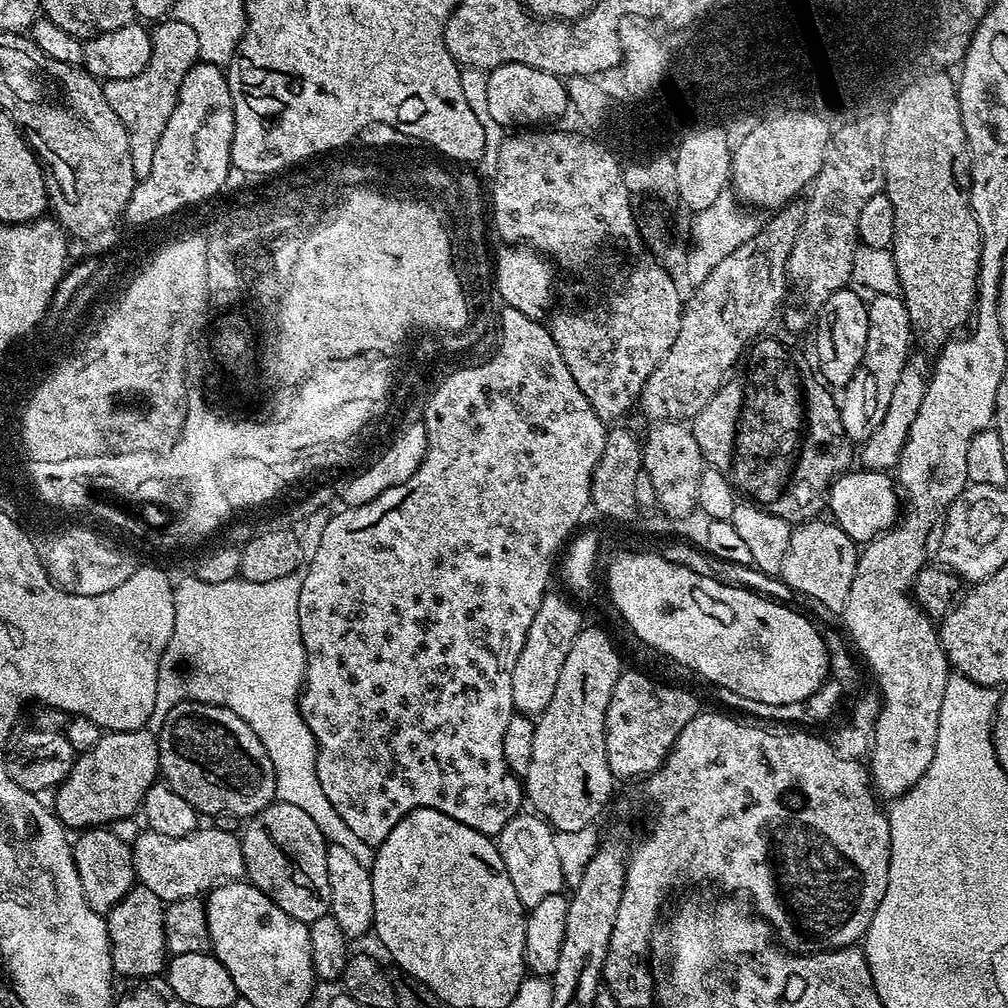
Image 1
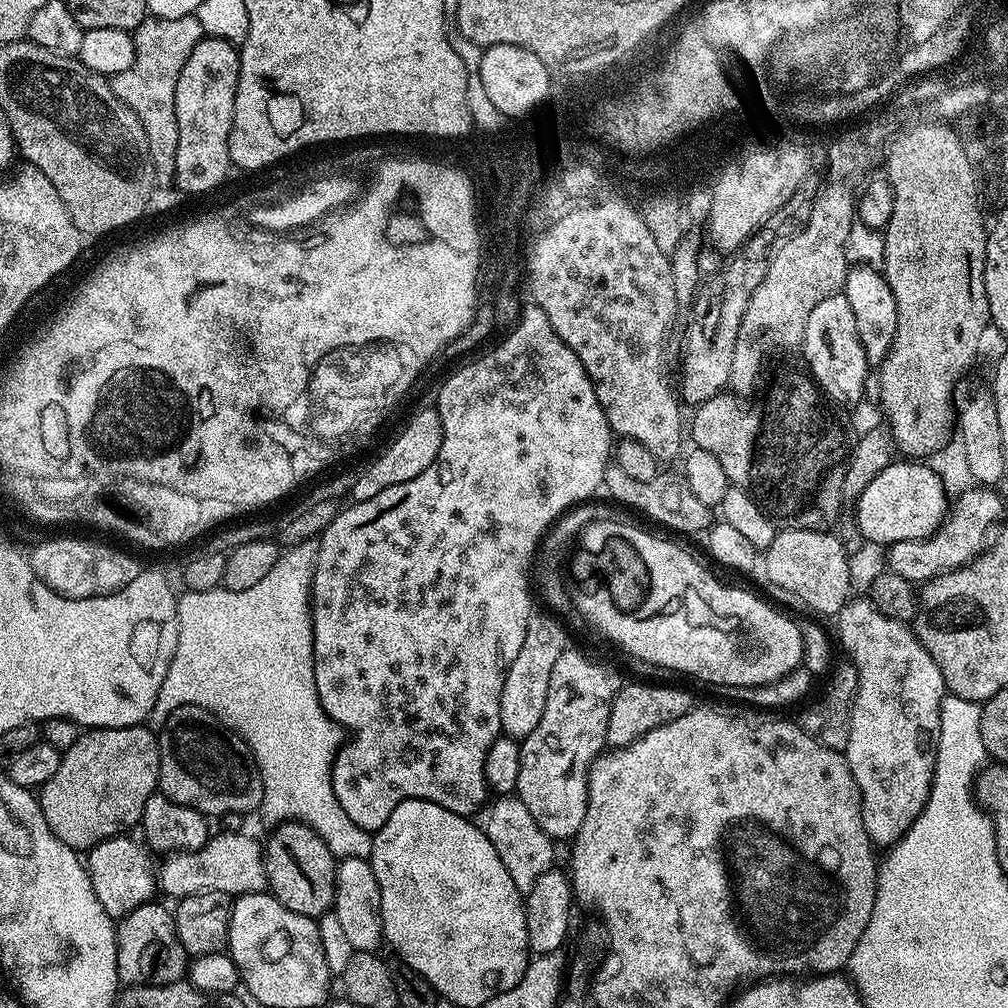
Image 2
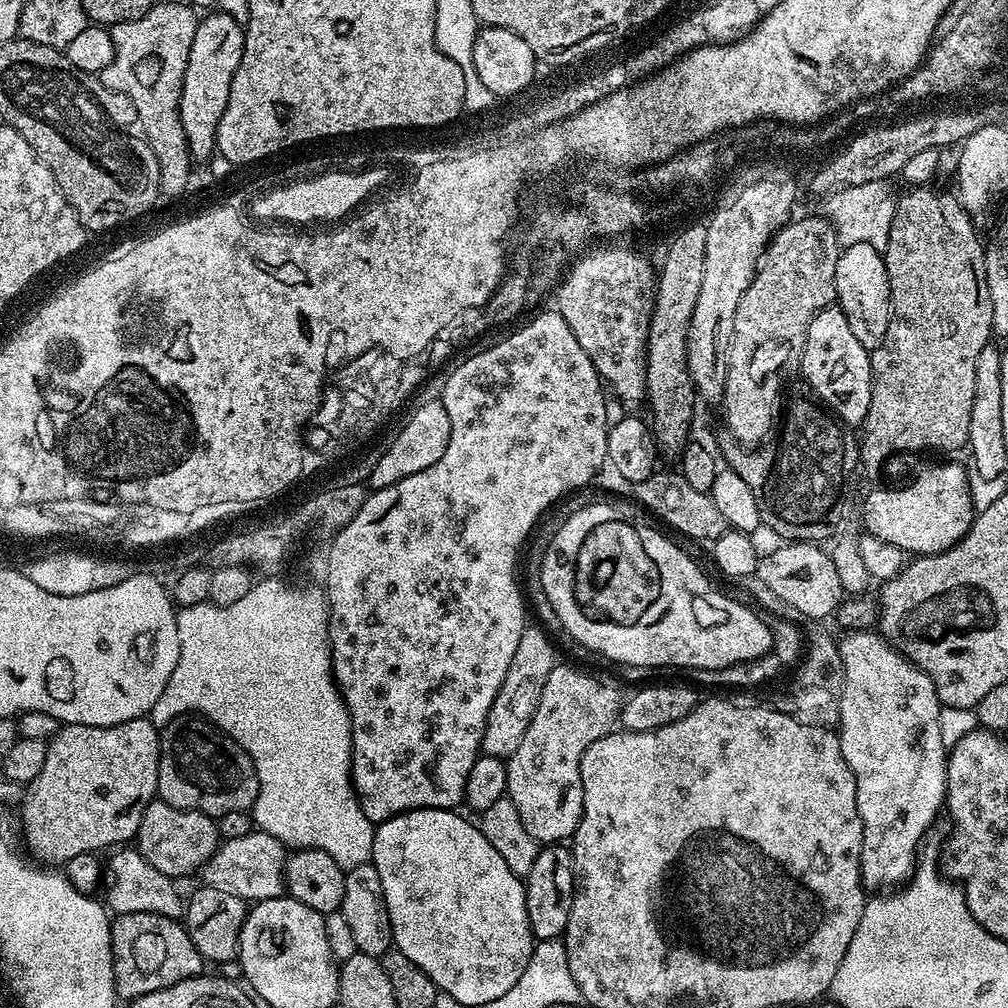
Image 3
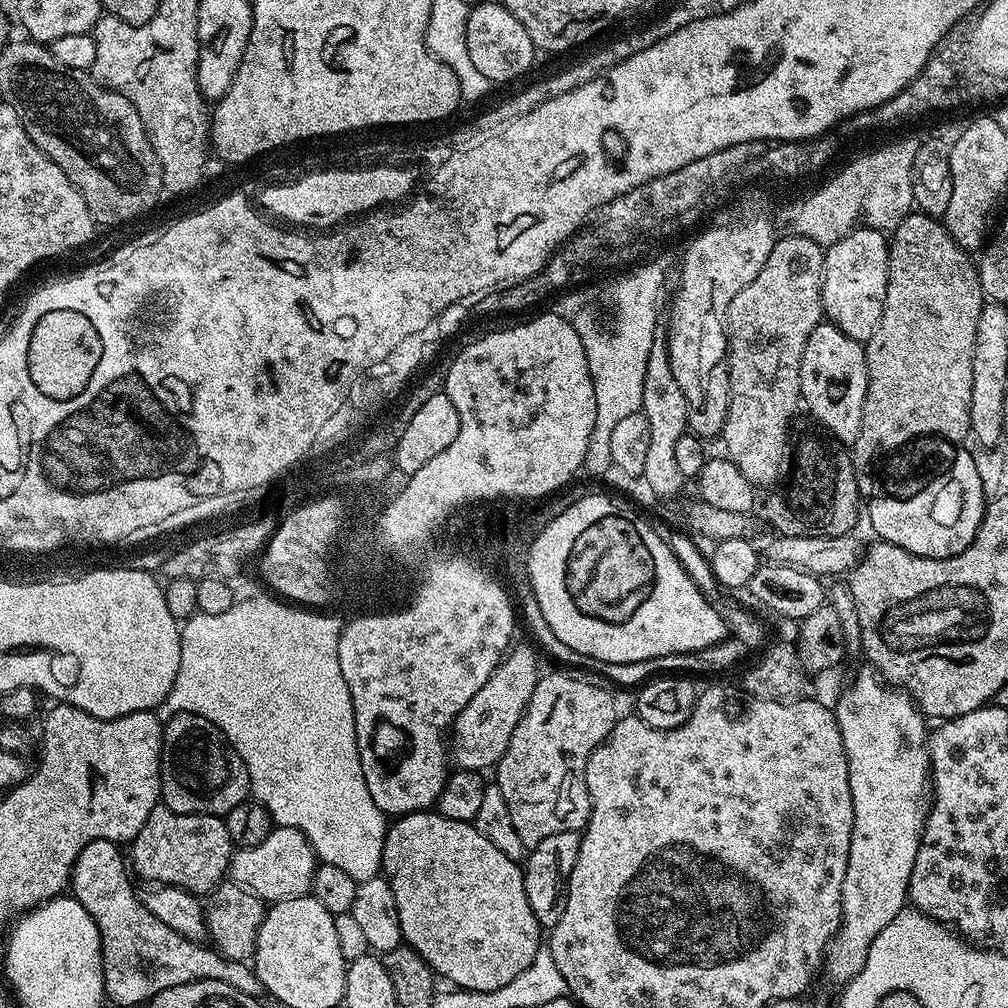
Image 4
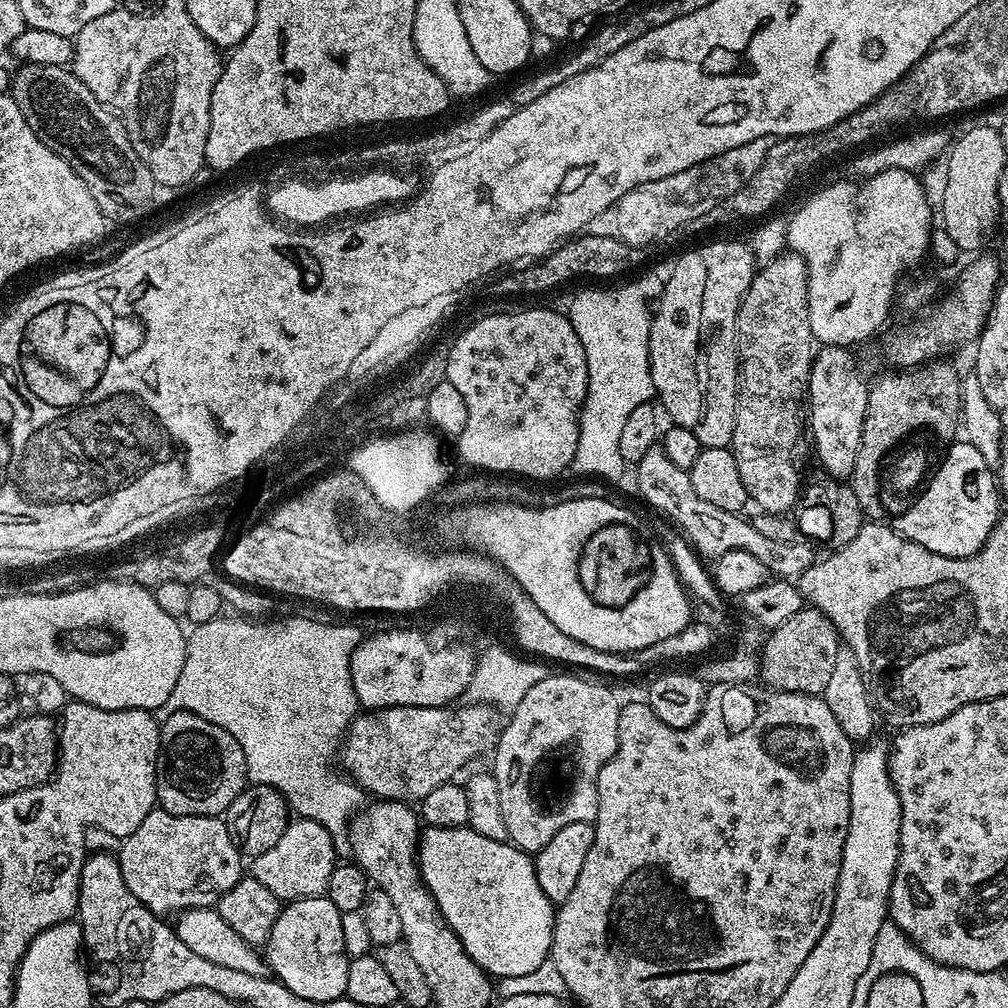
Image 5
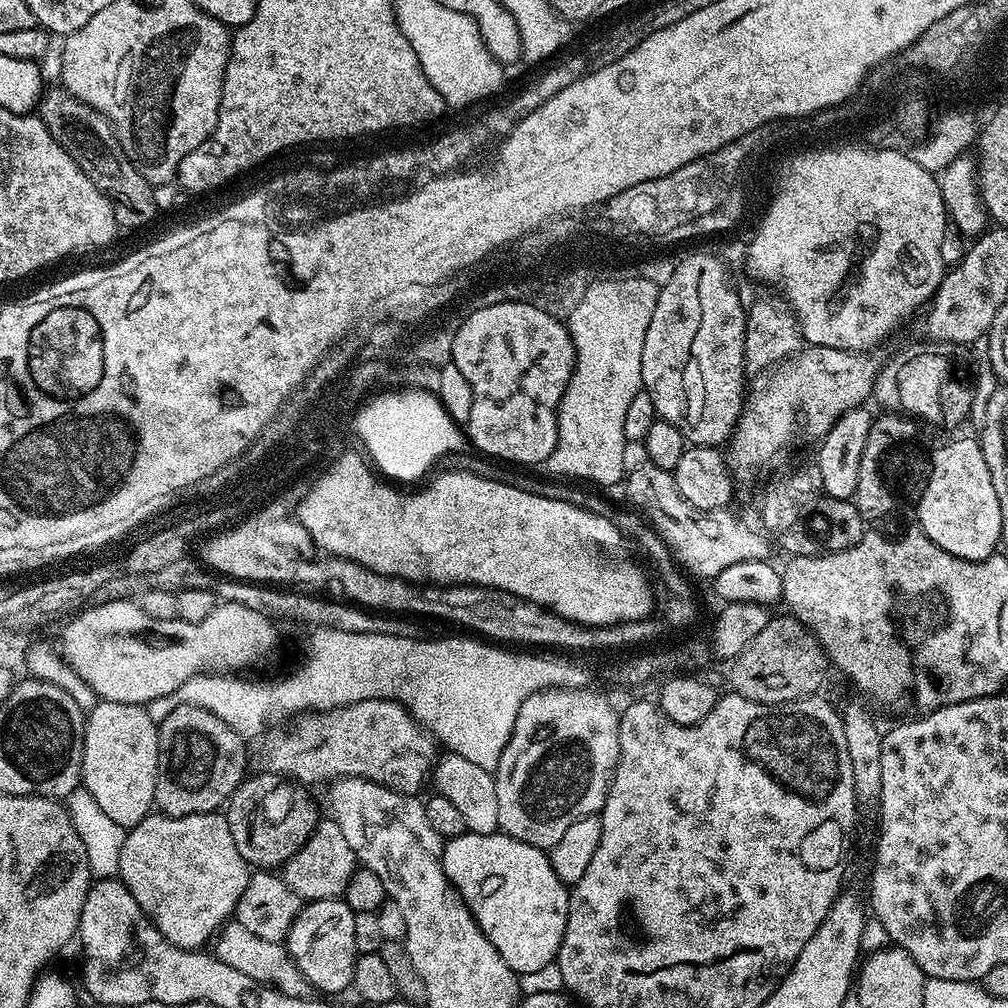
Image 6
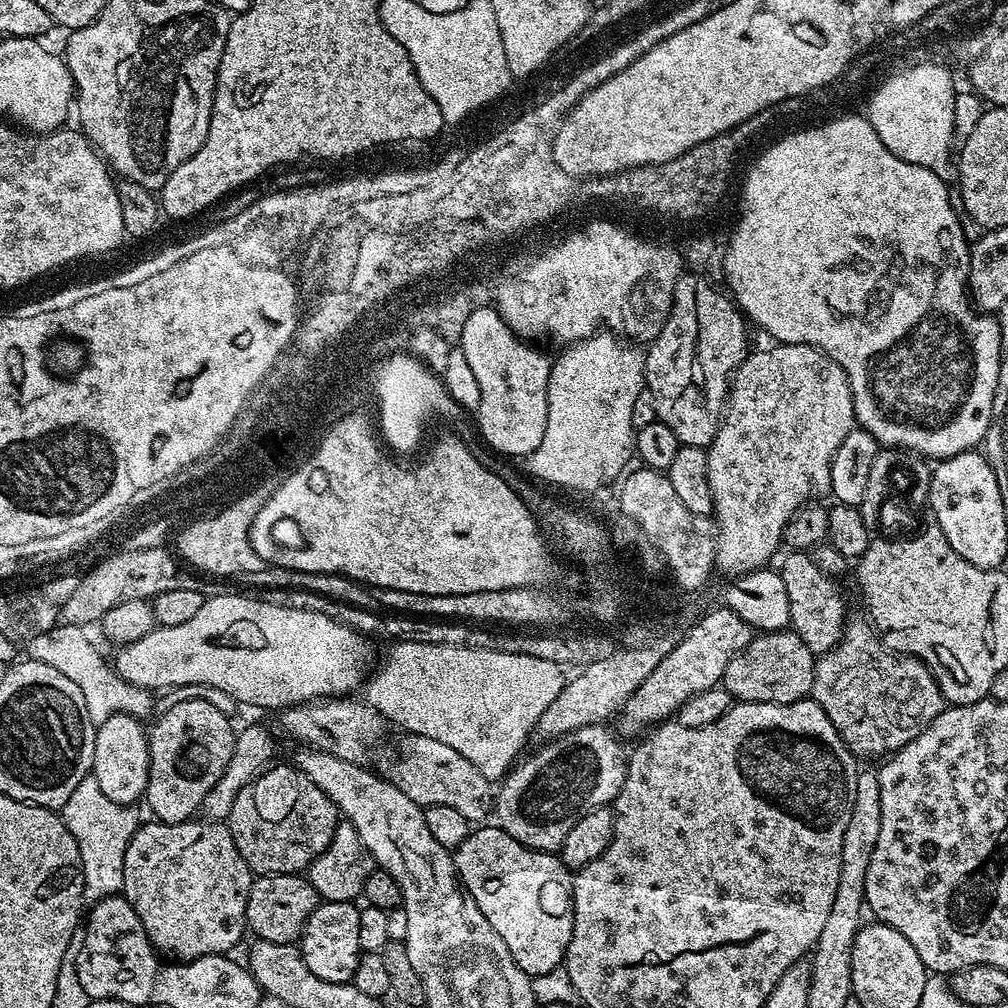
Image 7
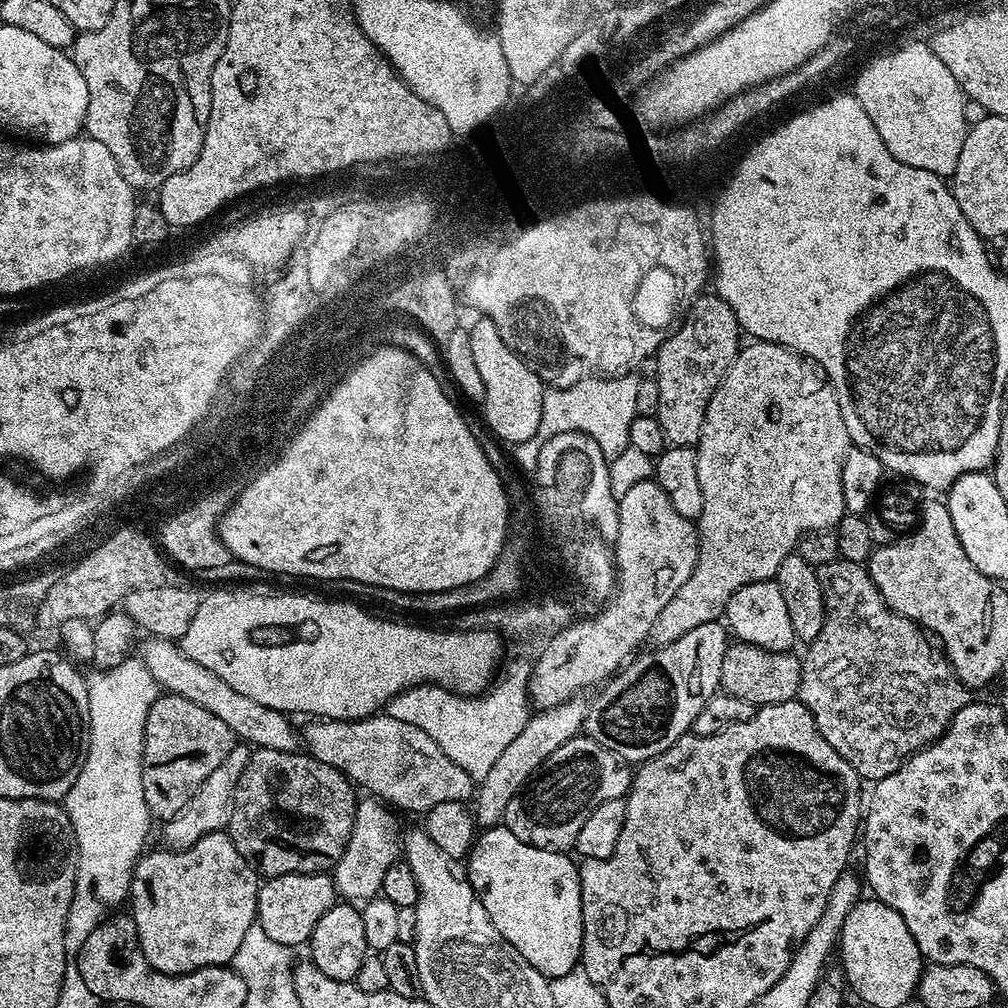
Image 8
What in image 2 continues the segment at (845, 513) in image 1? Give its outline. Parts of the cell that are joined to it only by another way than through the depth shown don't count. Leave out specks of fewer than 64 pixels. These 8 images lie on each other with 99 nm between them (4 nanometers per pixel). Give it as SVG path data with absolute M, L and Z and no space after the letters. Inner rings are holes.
M893 462L886 466L886 470L882 470L882 474L878 474L878 478L874 478L874 482L870 482L870 486L866 486L866 490L862 490L862 494L854 501L856 525L867 543L869 540L872 544L887 546L894 542L906 542L910 538L926 538L940 528L941 522L948 514L950 496L944 493L944 484L940 481L939 474L934 469L927 468L924 465L927 463L924 462L904 463L908 464Z

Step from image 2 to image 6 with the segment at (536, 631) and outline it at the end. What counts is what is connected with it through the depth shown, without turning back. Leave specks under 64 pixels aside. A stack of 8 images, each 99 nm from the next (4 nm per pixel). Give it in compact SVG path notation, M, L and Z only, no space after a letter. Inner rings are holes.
M359 700L341 708L331 708L328 712L301 714L291 724L292 729L273 731L265 737L265 744L257 752L255 749L254 764L261 768L257 768L261 773L277 772L277 777L291 778L305 786L313 786L319 780L331 782L342 776L357 776L378 782L395 792L416 794L423 784L429 783L438 759L438 744L432 733L425 732L396 700Z

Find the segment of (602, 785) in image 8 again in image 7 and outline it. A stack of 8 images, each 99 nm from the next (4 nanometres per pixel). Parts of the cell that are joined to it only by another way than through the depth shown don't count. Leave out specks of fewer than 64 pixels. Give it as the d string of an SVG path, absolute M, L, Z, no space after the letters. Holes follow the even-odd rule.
M604 724L582 726L540 746L533 756L525 755L504 777L494 796L494 820L496 816L495 823L502 831L537 852L556 854L559 853L562 842L566 842L566 834L570 834L578 818L595 808L611 805L624 781L626 752L620 749L619 742L606 729Z

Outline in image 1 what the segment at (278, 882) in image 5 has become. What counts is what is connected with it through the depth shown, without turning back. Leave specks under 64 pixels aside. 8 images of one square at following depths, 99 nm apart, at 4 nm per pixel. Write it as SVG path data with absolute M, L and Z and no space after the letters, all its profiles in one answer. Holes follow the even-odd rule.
M211 826L197 827L182 838L144 830L136 841L131 841L130 847L137 881L165 902L207 894L213 888L239 881L245 875L239 835Z

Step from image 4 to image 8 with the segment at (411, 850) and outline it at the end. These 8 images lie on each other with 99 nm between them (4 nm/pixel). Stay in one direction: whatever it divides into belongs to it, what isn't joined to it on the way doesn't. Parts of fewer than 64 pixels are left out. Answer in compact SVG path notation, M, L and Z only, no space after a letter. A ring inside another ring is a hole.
M503 826L483 829L475 837L472 851L466 857L466 871L476 897L486 906L486 914L490 914L490 922L538 970L543 976L553 977L570 974L580 964L580 951L584 927L582 926L582 894L580 893L580 869L577 861L564 852L551 852L538 846L530 846L522 842L522 838L514 838L510 830Z

